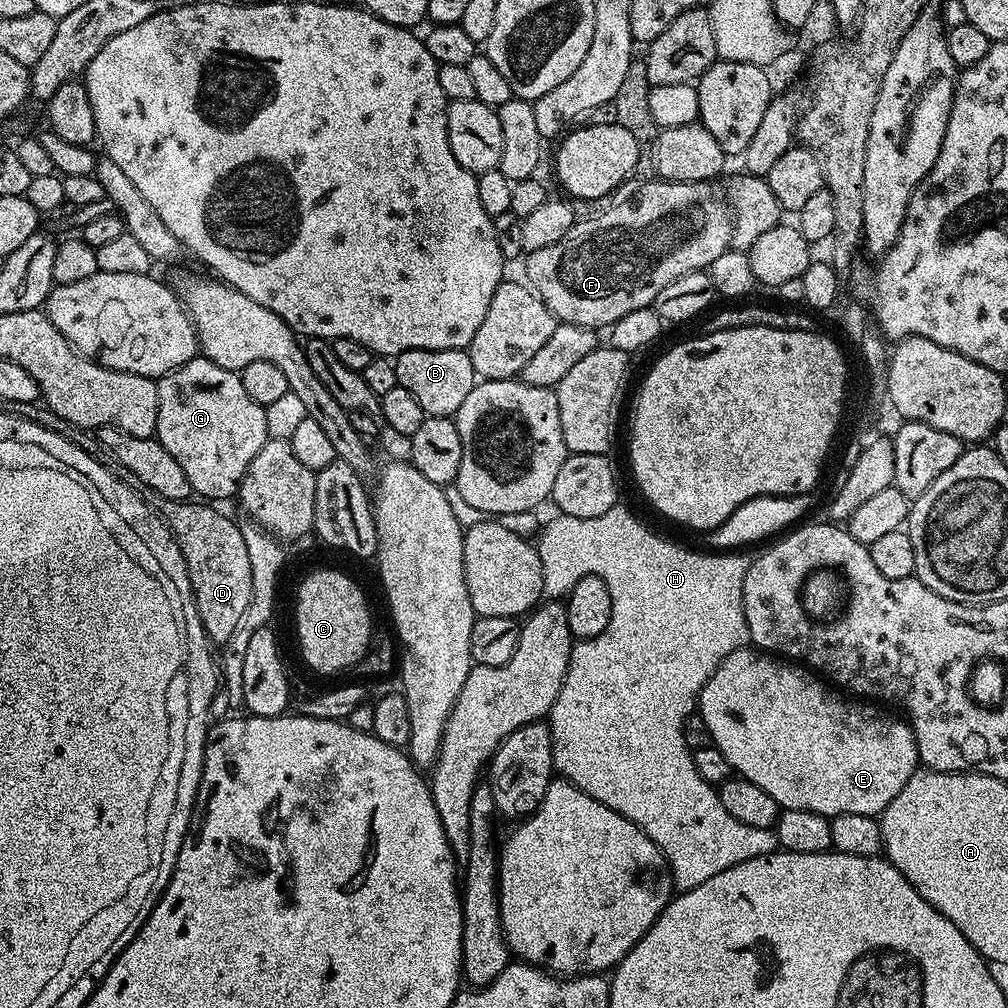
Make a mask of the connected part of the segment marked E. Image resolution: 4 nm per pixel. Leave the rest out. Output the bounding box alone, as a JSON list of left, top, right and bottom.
[698,646,920,818]

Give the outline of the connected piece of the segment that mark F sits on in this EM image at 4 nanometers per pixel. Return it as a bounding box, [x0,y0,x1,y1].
[523,178,732,330]

